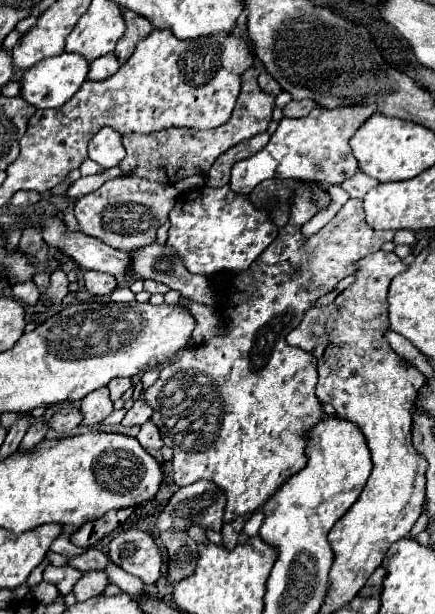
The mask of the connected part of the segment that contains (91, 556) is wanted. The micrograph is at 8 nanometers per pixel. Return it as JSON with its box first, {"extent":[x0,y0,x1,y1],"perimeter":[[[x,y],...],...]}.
{"extent":[70,548,110,572],"perimeter":[[[88,548],[82,556],[70,558],[70,566],[76,566],[80,572],[90,572],[90,570],[106,570],[110,558],[102,554],[100,550]]]}

